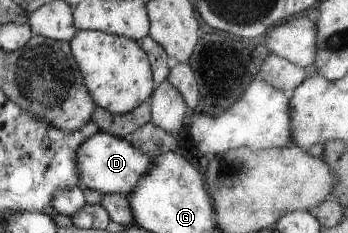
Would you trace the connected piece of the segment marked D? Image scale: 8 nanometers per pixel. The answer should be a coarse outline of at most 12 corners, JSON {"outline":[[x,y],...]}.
{"outline":[[101,130],[78,147],[82,190],[131,194],[150,155]]}

